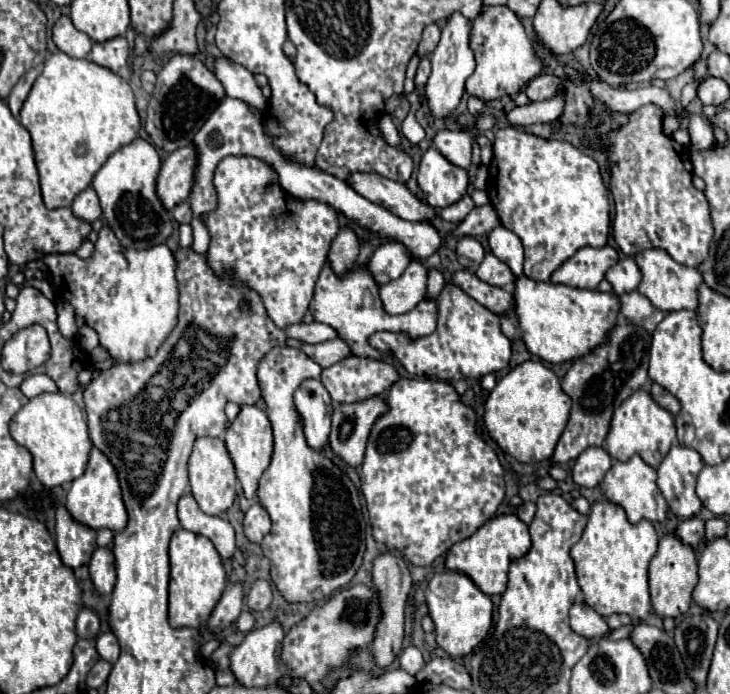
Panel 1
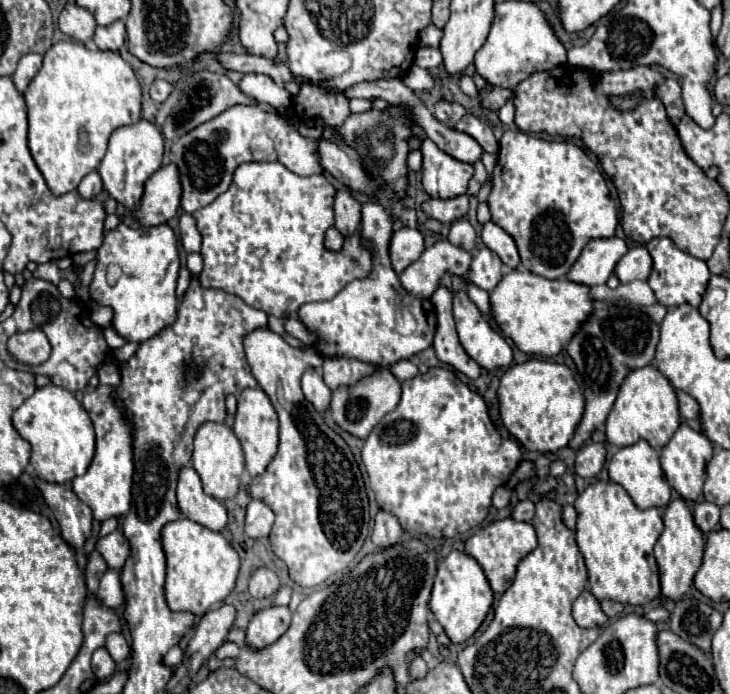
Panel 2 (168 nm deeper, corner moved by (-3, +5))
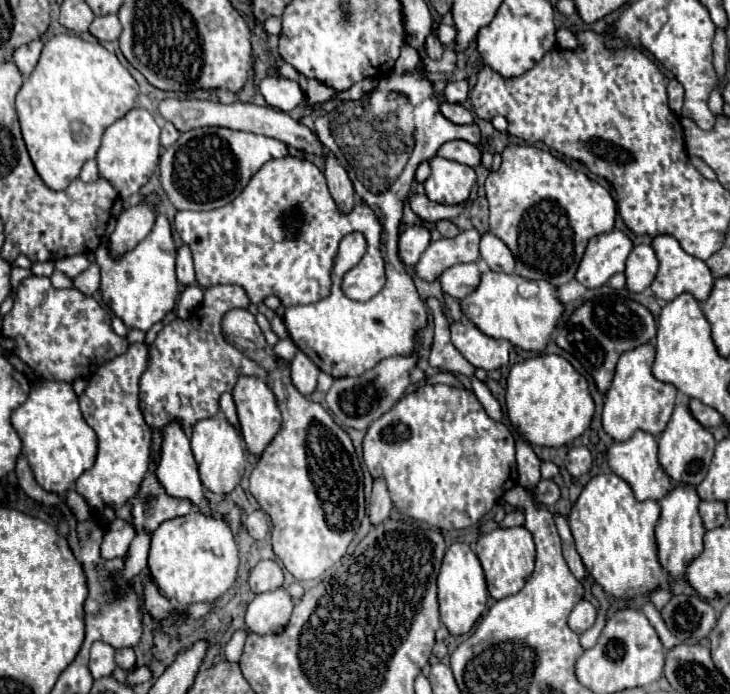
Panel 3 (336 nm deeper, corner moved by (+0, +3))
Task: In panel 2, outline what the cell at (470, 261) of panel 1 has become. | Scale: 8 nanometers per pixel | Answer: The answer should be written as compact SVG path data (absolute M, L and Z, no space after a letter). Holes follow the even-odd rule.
M459 219L451 225L451 231L449 231L449 241L469 253L475 251L475 245L477 245L477 233L475 229L465 221L465 219Z

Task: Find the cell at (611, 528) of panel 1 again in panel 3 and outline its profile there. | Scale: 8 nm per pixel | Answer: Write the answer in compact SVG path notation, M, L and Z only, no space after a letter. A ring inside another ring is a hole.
M600 473L588 481L588 485L582 489L578 501L572 507L572 513L568 517L576 549L584 561L586 571L596 579L598 585L608 595L614 597L634 597L634 595L650 595L662 585L662 575L668 575L664 567L658 561L656 555L656 539L654 539L654 525L660 517L660 507L658 501L636 501L632 487L618 477L616 473Z

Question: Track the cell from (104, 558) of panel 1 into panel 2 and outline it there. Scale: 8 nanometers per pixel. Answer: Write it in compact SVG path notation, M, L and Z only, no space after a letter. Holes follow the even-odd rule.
M113 531L107 537L101 537L95 545L95 549L101 553L101 557L105 559L109 569L119 571L123 567L123 563L127 561L129 555L129 547L127 547L127 539L123 539L121 531Z

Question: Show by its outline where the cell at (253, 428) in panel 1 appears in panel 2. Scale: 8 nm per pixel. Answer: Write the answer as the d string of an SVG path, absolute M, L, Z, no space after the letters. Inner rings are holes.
M245 389L237 401L233 431L243 447L245 467L247 467L251 477L261 475L267 469L267 465L271 463L271 459L275 457L275 453L277 453L277 427L279 427L277 413L275 413L269 397L261 389Z

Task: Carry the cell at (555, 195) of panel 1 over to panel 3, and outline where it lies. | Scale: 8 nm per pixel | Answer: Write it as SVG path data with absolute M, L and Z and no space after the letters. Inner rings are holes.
M510 145L502 153L502 165L486 179L486 199L490 203L490 233L502 239L516 259L516 275L524 279L544 279L554 287L574 279L590 237L614 229L616 203L612 195L582 171L574 171L552 153L534 145Z

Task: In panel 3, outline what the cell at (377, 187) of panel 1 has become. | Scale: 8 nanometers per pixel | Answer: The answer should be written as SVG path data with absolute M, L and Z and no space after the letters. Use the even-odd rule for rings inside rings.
M164 99L158 107L160 115L170 121L180 133L186 133L190 129L198 129L198 127L226 127L232 131L250 131L250 133L258 133L258 135L266 135L278 141L284 141L288 147L306 151L306 153L314 153L314 155L326 155L322 143L318 141L318 137L304 127L302 123L294 121L288 113L284 111L276 111L272 107L258 107L252 103L232 103L232 105L220 105L220 103L210 103L210 101L190 101L190 99Z

